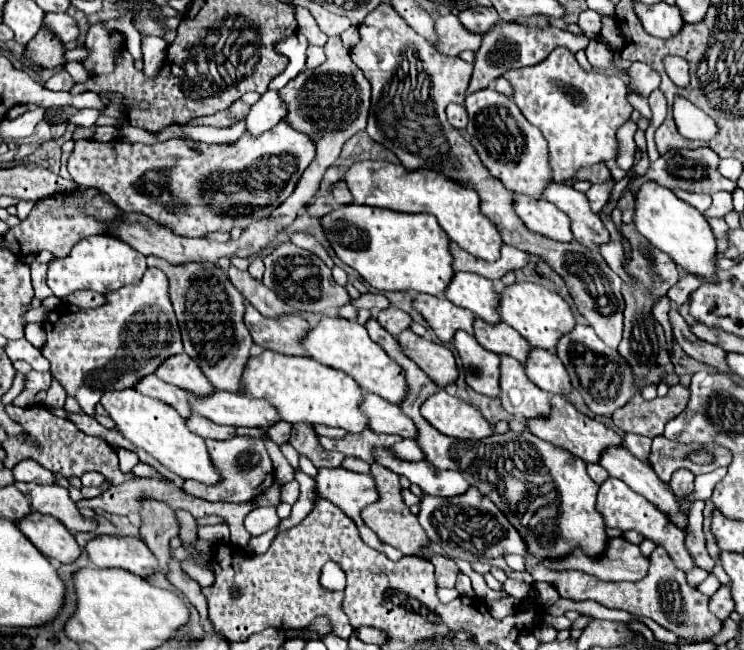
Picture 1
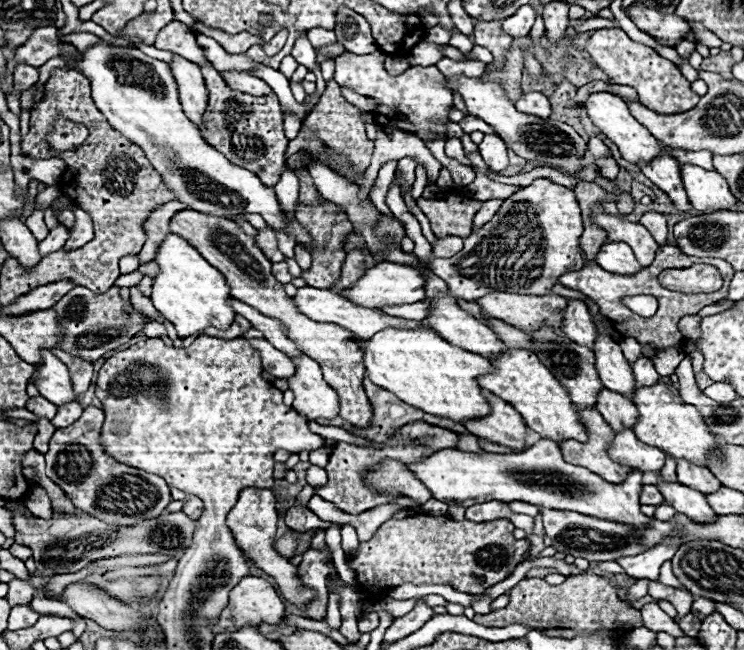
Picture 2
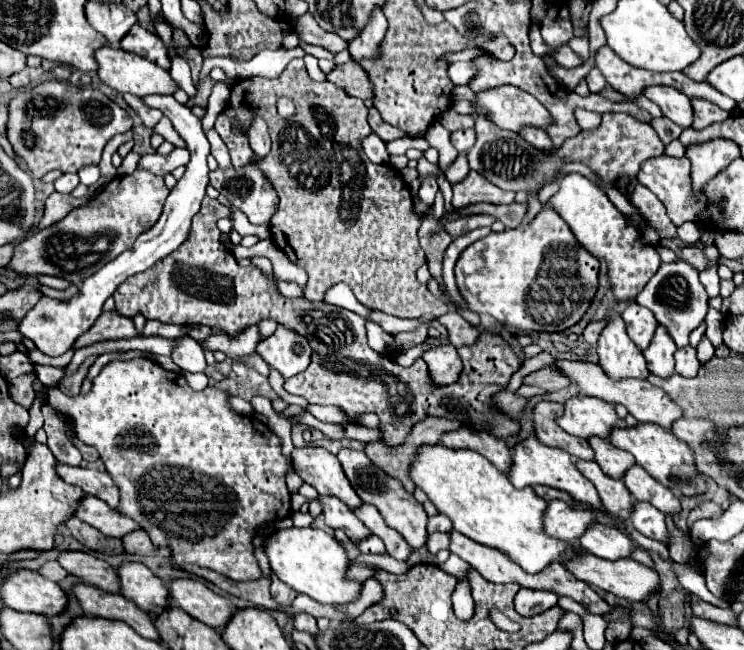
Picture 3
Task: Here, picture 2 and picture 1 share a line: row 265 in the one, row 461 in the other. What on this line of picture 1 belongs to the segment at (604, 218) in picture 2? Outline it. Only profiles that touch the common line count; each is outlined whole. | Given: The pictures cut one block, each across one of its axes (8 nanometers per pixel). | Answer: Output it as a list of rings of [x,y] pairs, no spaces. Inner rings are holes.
[[[626,434],[626,446],[628,446],[628,450],[632,454],[636,454],[636,458],[640,462],[644,462],[646,466],[650,466],[650,460],[648,460],[648,456],[650,456],[650,444],[652,444],[652,440],[646,438],[646,436]]]

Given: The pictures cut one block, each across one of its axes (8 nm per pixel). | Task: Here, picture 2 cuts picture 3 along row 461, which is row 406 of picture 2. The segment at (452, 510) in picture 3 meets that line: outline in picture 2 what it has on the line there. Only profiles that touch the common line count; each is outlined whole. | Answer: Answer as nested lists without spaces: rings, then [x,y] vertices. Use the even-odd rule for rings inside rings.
[[[386,328],[372,338],[360,342],[364,350],[364,368],[368,378],[396,394],[410,406],[434,416],[464,422],[486,416],[488,402],[482,398],[482,388],[476,384],[480,374],[488,374],[492,364],[488,358],[452,346],[430,328]]]

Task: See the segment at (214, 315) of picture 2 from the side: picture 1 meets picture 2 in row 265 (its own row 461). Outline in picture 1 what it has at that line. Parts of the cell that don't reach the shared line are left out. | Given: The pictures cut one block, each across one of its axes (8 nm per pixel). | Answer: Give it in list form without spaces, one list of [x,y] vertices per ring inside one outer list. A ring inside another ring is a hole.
[[[134,388],[108,390],[102,396],[100,404],[104,406],[104,410],[114,420],[116,428],[122,432],[126,440],[130,440],[136,448],[148,452],[170,472],[178,474],[184,480],[190,478],[190,480],[198,480],[208,486],[218,482],[218,472],[212,468],[204,440],[186,428],[184,418],[172,406],[156,398],[140,396],[140,392],[136,392]]]

